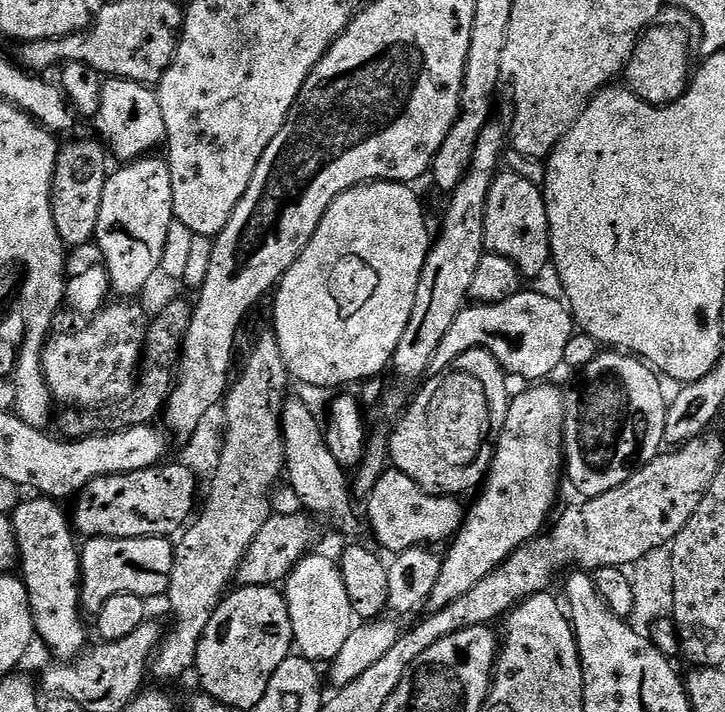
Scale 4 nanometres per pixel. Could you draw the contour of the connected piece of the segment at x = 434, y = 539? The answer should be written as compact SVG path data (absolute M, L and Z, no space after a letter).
M407 483L404 484L390 485L388 492L392 496L380 496L379 491L367 493L368 524L372 527L377 542L386 551L392 552L391 554L399 554L411 548L435 546L434 544L440 544L443 540L451 541L464 523L465 505L460 505L459 499L450 496L432 496L417 487L411 489L412 496L404 496L409 488Z

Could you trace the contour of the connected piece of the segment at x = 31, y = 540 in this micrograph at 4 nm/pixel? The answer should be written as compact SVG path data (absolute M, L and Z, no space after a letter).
M51 498L32 499L36 500L18 505L16 512L11 513L20 551L18 568L28 588L28 605L32 608L32 626L57 661L72 662L89 643L80 607L80 548L69 517L64 517L60 509L63 507Z

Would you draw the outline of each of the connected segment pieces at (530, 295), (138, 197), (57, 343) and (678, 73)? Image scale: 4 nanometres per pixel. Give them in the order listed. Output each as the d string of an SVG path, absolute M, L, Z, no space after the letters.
M521 290L514 298L497 304L478 304L464 307L454 320L454 326L446 332L438 354L432 359L431 371L439 374L451 368L462 354L485 348L500 363L509 377L521 376L524 382L544 382L556 367L564 364L564 355L578 325L563 299L555 300L544 292Z
M147 156L129 161L109 175L106 189L102 194L102 208L99 211L95 245L104 254L108 278L120 298L136 298L159 273L162 253L166 246L166 236L175 221L173 214L173 182L167 161L159 156Z
M116 302L109 308L101 307L96 317L77 336L60 336L49 339L44 350L44 374L57 405L68 404L72 410L100 410L103 404L115 405L125 400L138 383L138 369L144 355L144 335L148 333L149 317L144 317L136 302Z
M662 25L649 27L641 35L622 73L631 92L639 100L656 107L664 107L680 100L691 85L694 70L687 32L678 26Z

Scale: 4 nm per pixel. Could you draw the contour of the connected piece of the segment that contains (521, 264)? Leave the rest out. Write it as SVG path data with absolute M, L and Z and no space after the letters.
M511 170L497 175L488 195L484 247L488 252L497 252L502 258L510 258L510 262L518 266L521 277L540 276L547 268L549 271L552 247L543 191Z

